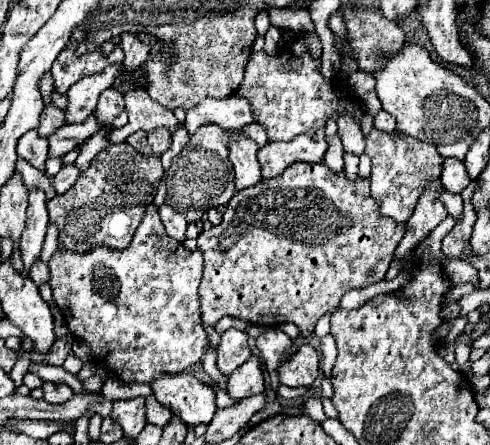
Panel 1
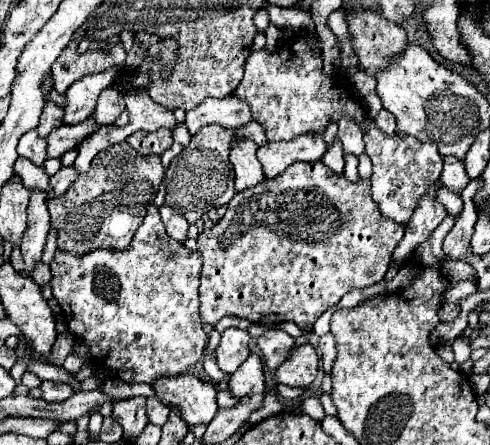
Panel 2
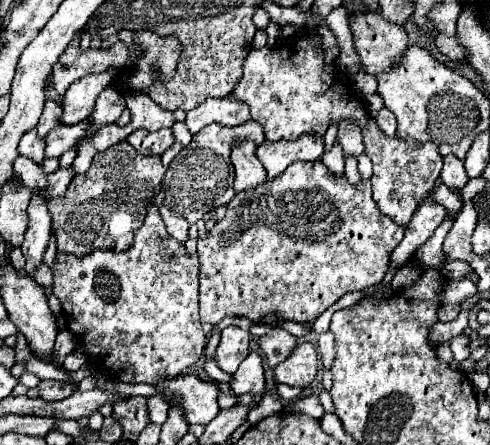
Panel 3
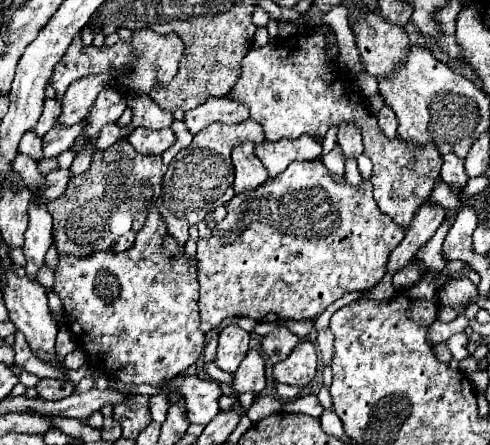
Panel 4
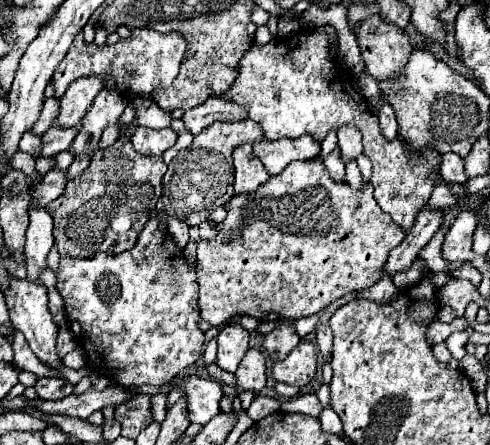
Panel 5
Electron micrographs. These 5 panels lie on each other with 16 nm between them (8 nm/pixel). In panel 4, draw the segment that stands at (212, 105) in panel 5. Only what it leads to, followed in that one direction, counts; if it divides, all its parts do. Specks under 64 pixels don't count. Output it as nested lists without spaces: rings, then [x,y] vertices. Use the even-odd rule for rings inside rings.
[[[208,98],[204,104],[186,112],[184,124],[188,126],[190,134],[196,134],[212,122],[240,124],[248,118],[250,118],[250,114],[248,114],[246,104],[240,104],[240,102],[230,100],[230,98]]]

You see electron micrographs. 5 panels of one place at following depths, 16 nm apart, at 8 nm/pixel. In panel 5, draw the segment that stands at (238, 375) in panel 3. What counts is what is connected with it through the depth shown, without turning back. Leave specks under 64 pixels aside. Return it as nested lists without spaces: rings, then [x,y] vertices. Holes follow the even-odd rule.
[[[250,348],[238,366],[236,390],[238,392],[260,392],[266,386],[266,356],[264,352]]]

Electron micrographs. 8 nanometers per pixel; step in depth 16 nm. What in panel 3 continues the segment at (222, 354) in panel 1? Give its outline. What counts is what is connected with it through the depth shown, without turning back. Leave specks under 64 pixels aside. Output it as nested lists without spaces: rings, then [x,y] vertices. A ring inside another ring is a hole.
[[[230,326],[222,332],[222,340],[216,348],[216,362],[220,370],[234,374],[236,368],[242,364],[242,360],[248,356],[250,348],[250,334],[246,330],[240,330],[236,326]]]

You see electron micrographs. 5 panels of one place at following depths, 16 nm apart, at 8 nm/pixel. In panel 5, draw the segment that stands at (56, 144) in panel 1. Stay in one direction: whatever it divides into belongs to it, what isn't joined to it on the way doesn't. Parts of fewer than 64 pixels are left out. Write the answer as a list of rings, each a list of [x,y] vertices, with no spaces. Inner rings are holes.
[[[80,124],[72,126],[72,128],[60,128],[60,126],[52,126],[44,136],[42,136],[42,156],[44,158],[52,158],[64,150],[70,148],[72,140],[76,138],[76,132],[80,132]]]

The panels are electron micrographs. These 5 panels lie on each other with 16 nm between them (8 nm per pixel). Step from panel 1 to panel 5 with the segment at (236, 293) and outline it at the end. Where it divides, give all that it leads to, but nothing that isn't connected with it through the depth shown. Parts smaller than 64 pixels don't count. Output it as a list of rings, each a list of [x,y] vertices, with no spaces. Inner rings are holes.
[[[322,160],[290,162],[284,172],[272,176],[256,192],[246,192],[246,194],[234,196],[230,200],[230,204],[226,206],[226,210],[228,210],[228,216],[218,224],[216,236],[212,240],[198,240],[198,256],[196,256],[198,258],[196,272],[198,272],[198,284],[200,284],[200,298],[198,298],[200,316],[202,316],[202,320],[210,322],[212,326],[220,326],[226,318],[232,318],[232,316],[252,316],[258,322],[280,322],[280,320],[300,320],[300,318],[318,314],[326,306],[330,306],[334,300],[342,298],[344,294],[374,286],[384,276],[384,260],[388,260],[388,252],[392,248],[396,248],[406,236],[404,230],[388,214],[384,214],[380,210],[380,206],[376,204],[376,200],[372,196],[370,182],[364,182],[360,190],[354,190],[346,180],[334,182],[330,178],[328,170],[324,168]]]

